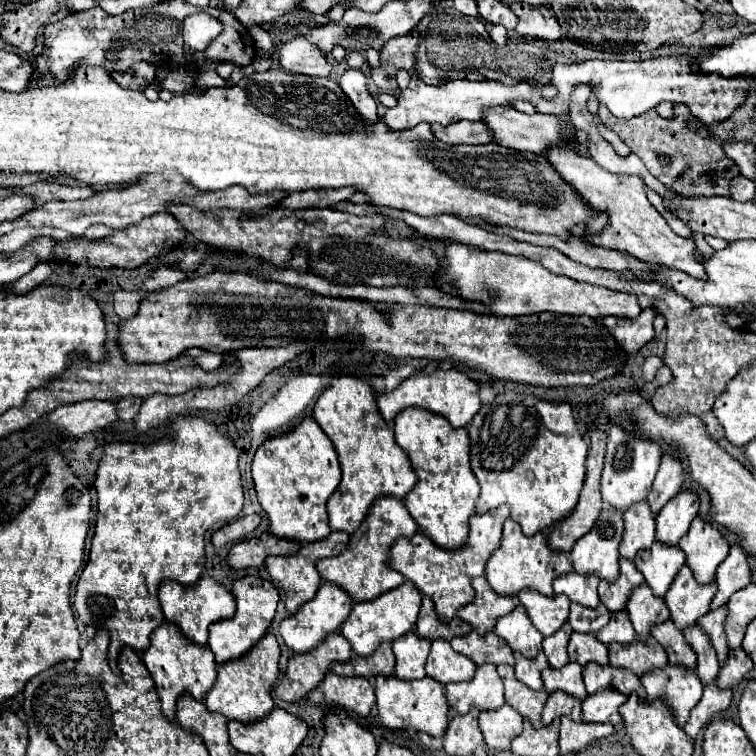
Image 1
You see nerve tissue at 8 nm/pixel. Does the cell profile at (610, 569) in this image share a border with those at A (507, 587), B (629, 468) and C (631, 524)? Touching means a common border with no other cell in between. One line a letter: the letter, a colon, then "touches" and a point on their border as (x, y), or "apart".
A: touches (570, 561)
B: touches (612, 508)
C: touches (622, 534)

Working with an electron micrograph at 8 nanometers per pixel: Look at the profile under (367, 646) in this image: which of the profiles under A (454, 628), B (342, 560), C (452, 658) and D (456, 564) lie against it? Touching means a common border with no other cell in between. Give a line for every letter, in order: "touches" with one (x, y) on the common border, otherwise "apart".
A: touches (418, 612)
B: touches (380, 594)
C: apart
D: touches (415, 586)

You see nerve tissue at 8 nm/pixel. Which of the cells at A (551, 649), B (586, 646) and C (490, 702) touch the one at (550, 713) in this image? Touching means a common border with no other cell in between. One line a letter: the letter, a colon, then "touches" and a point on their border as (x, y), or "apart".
A: apart
B: apart
C: apart

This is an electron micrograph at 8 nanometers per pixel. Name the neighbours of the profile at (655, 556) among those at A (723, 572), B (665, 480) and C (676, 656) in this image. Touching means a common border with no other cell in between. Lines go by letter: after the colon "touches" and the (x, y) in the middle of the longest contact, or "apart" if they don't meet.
A: apart
B: apart
C: apart

